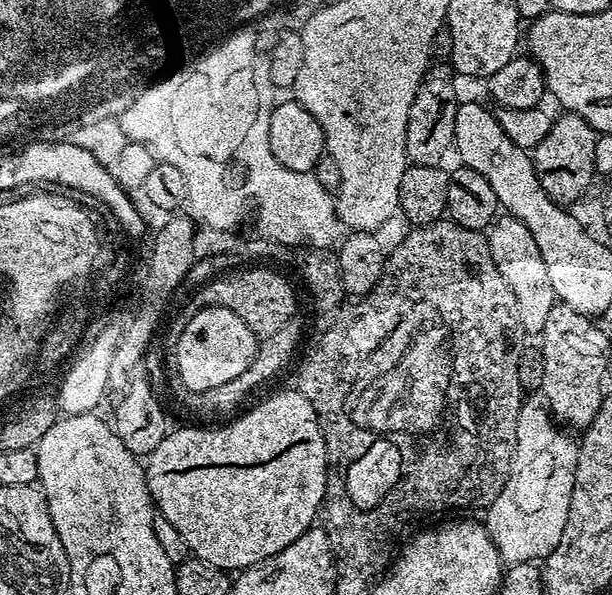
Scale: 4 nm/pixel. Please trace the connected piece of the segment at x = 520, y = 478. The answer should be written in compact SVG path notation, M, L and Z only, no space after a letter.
M526 400L522 404L517 424L517 449L513 453L513 471L483 518L484 527L505 563L540 562L551 555L555 547L559 547L563 527L567 527L579 445L576 440L572 441L567 434L561 433L562 426L538 401Z

